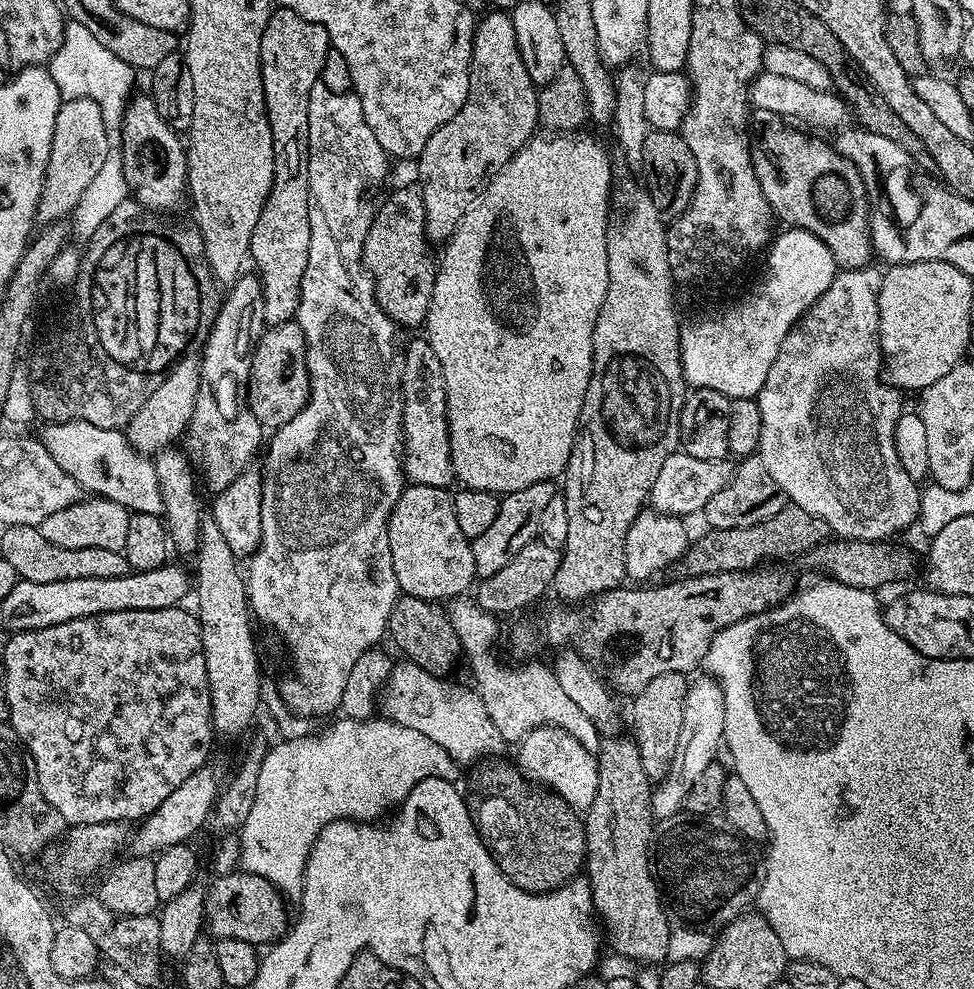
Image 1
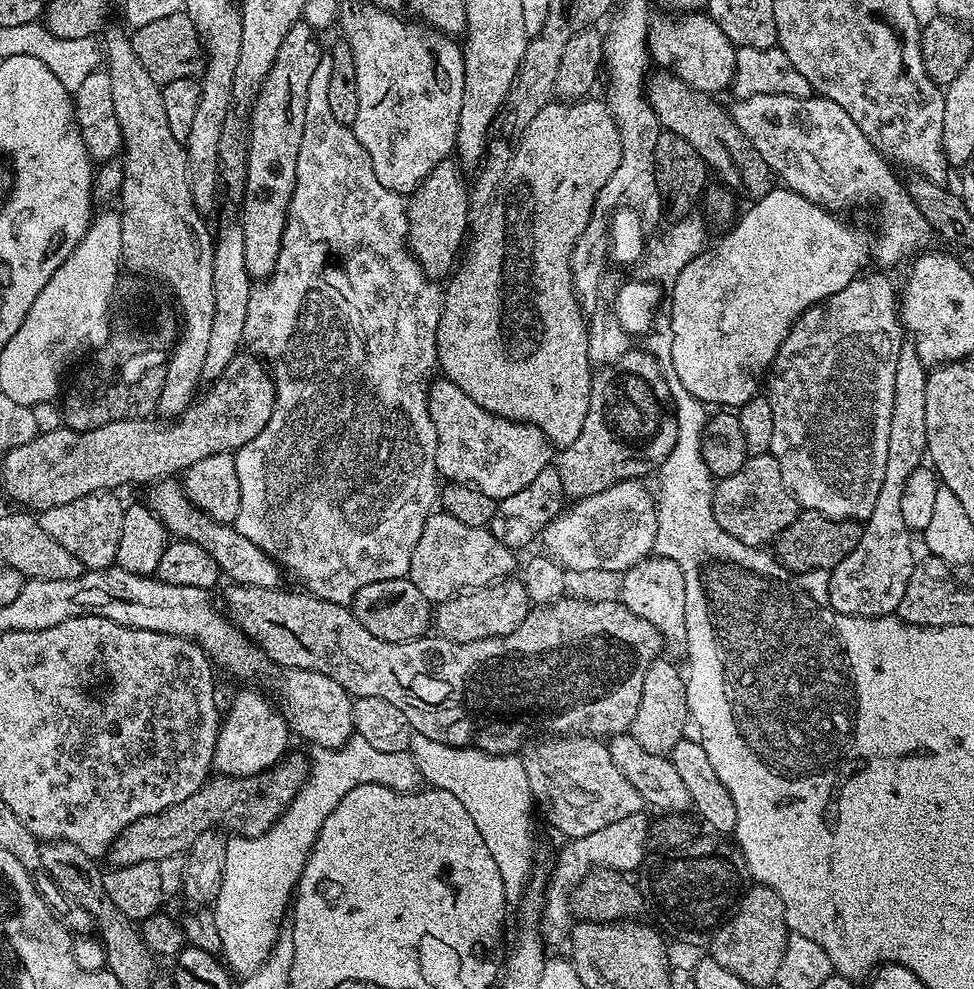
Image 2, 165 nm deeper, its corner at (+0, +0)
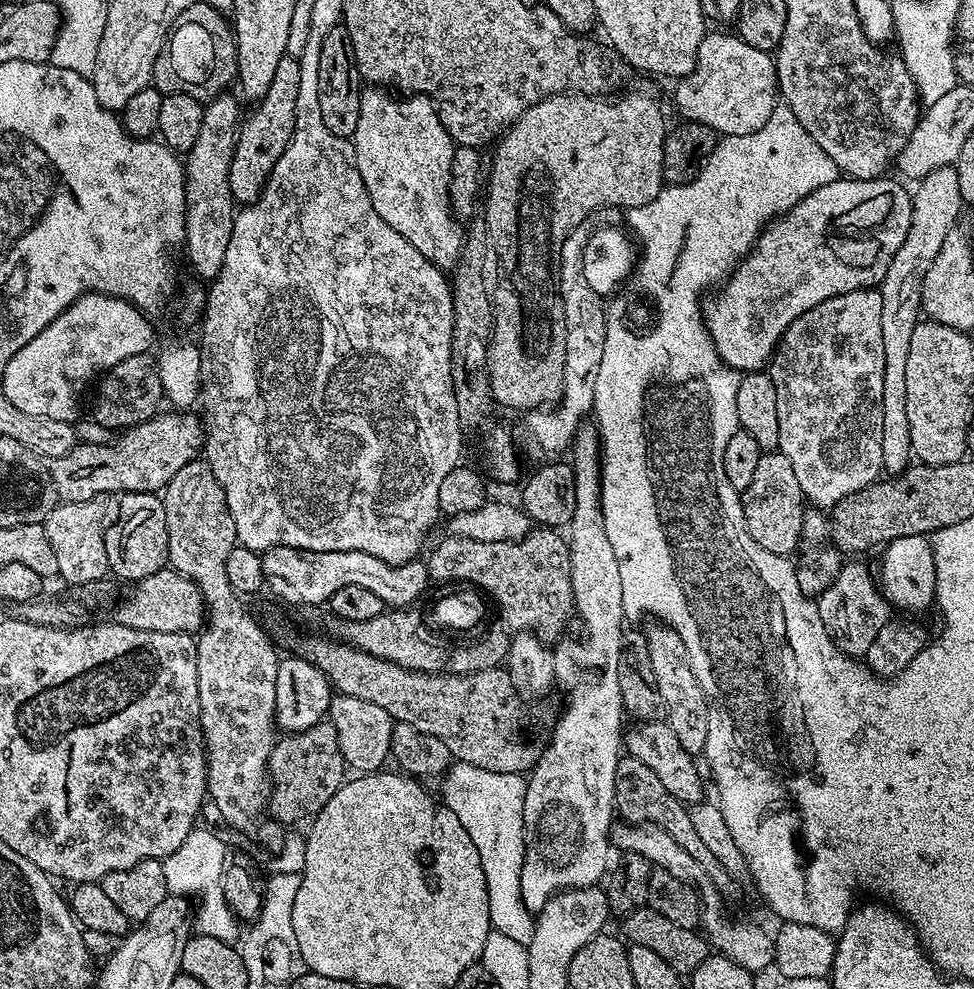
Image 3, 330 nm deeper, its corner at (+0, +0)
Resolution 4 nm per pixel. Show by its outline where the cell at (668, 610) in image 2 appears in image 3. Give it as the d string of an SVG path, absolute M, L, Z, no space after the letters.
M652 622L644 637L650 650L650 666L654 670L654 682L658 682L658 694L662 694L663 719L678 738L682 750L693 758L699 757L706 746L706 733L710 730L710 710L706 706L706 694L690 666L690 654L682 638L667 622Z

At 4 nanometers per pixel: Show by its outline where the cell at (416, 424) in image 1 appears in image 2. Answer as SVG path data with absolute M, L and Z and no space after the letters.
M447 378L433 379L428 385L428 409L430 410L430 422L434 422L434 430L438 438L438 450L436 451L436 471L445 481L454 484L469 484L482 494L490 494L492 500L510 498L510 494L518 494L525 486L534 482L537 474L542 474L554 460L554 445L533 424L518 424L515 420L507 420L501 416L490 414L470 394L464 391Z

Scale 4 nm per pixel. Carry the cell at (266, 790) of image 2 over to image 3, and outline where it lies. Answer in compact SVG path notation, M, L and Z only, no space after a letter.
M321 722L310 726L310 730L281 735L273 744L268 759L270 791L267 811L283 826L289 826L295 820L307 821L315 817L346 782L344 772L344 756L340 752L337 734L331 722Z

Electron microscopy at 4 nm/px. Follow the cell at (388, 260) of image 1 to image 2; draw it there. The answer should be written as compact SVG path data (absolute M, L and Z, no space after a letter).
M449 158L438 162L438 166L430 170L427 178L410 193L406 200L408 248L426 275L437 282L443 281L457 267L458 257L469 235L470 188L466 180L464 184L464 176L460 171L462 171L461 165L455 159Z

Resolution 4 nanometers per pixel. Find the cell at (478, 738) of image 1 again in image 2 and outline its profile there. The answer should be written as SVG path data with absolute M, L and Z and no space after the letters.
M419 734L412 737L410 755L425 785L454 794L454 798L466 806L466 814L473 819L487 850L498 865L505 897L510 900L521 898L532 874L530 868L534 852L530 830L534 797L523 759L516 754L495 756L477 748L451 748Z

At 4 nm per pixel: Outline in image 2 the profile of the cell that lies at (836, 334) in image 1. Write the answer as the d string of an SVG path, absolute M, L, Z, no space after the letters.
M869 271L852 280L838 294L820 300L807 308L794 322L792 329L786 334L778 354L772 359L766 372L766 395L770 402L770 410L774 410L774 438L772 439L771 456L778 462L782 470L782 478L791 490L796 503L801 509L820 512L832 520L865 521L874 510L874 502L878 502L878 490L882 490L882 477L886 475L886 453L890 439L890 418L894 414L894 370L898 362L902 330L898 325L898 290L892 286L880 272Z

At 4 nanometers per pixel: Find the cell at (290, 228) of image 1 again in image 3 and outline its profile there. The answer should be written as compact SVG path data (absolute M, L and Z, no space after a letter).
M285 55L278 62L270 90L255 105L252 113L243 117L236 134L236 149L230 162L230 194L237 205L253 204L262 194L264 183L268 181L274 162L282 158L282 150L294 134L294 106L298 102L298 82L300 81L300 61L297 57Z

